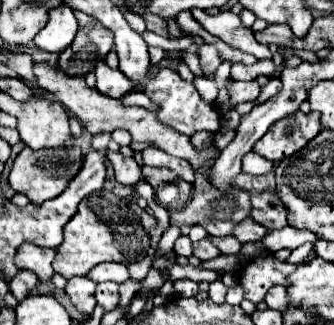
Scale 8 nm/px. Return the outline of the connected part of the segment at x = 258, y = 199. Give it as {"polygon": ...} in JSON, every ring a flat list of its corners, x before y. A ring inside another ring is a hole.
{"polygon":[[240,172,230,186,234,190,244,190,250,194,250,206,252,206,252,220,268,230,280,230,288,226,288,210,280,202,276,194,276,182,274,172,268,172,264,176,252,176]]}

